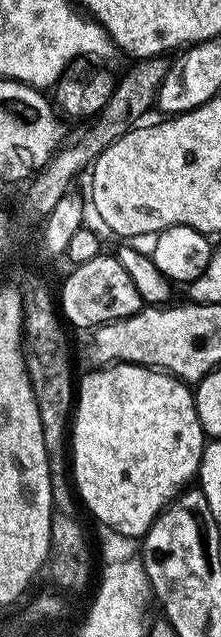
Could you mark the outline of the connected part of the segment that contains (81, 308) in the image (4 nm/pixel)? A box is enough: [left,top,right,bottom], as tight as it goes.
[59,256,143,331]

